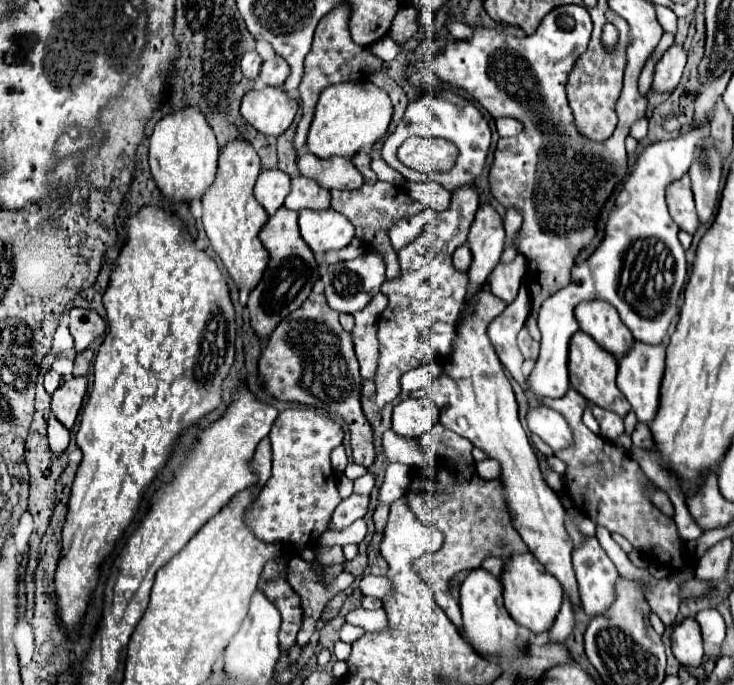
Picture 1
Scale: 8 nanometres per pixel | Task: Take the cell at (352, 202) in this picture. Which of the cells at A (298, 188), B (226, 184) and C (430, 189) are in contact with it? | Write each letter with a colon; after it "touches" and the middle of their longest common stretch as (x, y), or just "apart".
A: touches (330, 199)
B: apart
C: touches (412, 197)

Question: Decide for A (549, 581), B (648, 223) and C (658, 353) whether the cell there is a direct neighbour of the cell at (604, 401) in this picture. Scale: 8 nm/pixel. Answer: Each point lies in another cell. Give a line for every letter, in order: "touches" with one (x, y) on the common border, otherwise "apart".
A: apart
B: touches (567, 358)
C: touches (619, 388)

